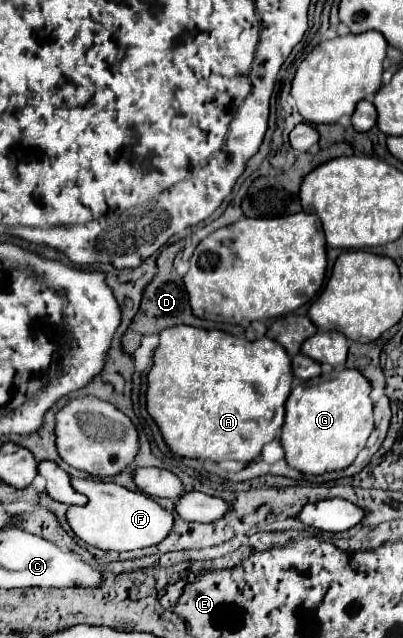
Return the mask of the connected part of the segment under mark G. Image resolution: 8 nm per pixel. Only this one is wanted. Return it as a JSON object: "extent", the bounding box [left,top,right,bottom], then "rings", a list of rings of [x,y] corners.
{"extent":[281,369,373,475],"rings":[[[343,369],[327,381],[307,381],[297,385],[287,399],[285,425],[281,431],[281,445],[285,449],[287,463],[307,475],[323,475],[327,471],[339,471],[349,467],[359,451],[365,447],[373,431],[373,403],[369,399],[369,393],[371,383],[355,369]]]}

